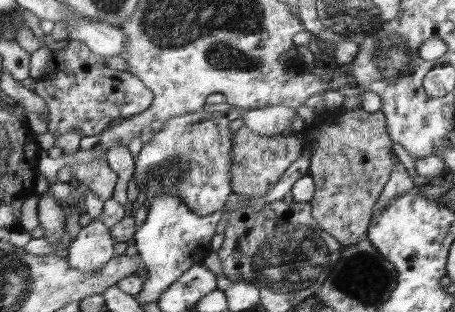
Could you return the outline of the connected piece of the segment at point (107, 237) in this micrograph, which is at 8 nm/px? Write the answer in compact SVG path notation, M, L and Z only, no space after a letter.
M100 219L92 220L81 227L76 238L71 241L66 259L71 267L82 273L96 272L116 256L116 242L112 237L111 228Z

